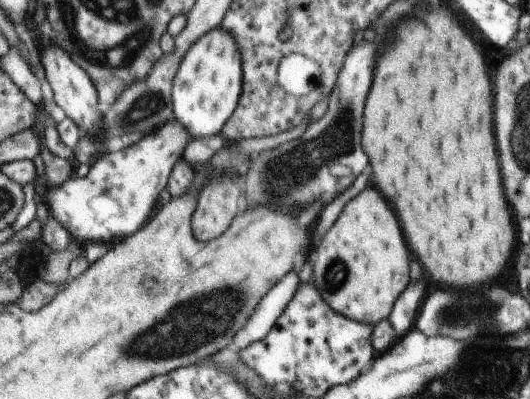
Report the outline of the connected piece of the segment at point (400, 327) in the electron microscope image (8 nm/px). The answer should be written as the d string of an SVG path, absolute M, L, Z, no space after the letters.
M413 281L403 289L403 293L398 295L394 301L393 311L387 318L396 333L395 340L413 329L412 325L420 306L419 303L423 300L423 293L425 293L425 283Z

